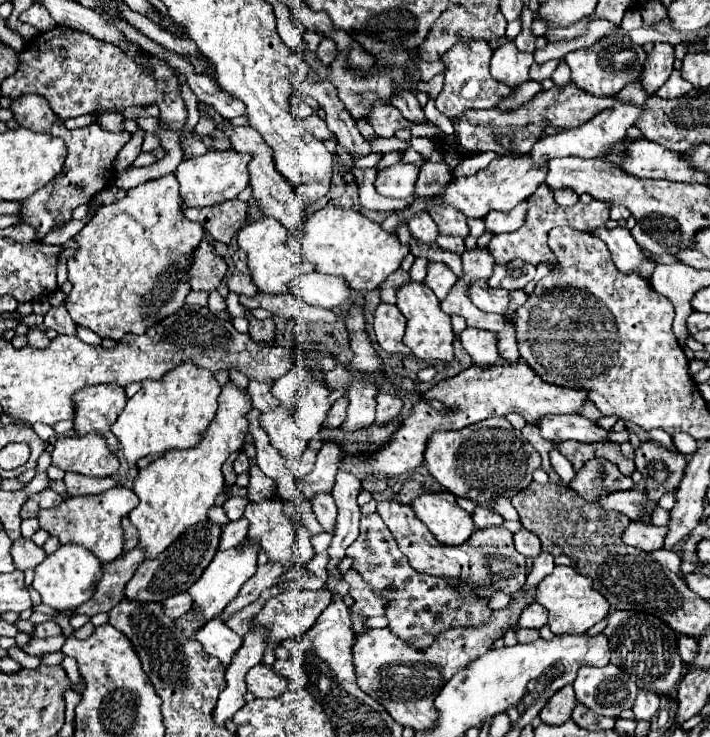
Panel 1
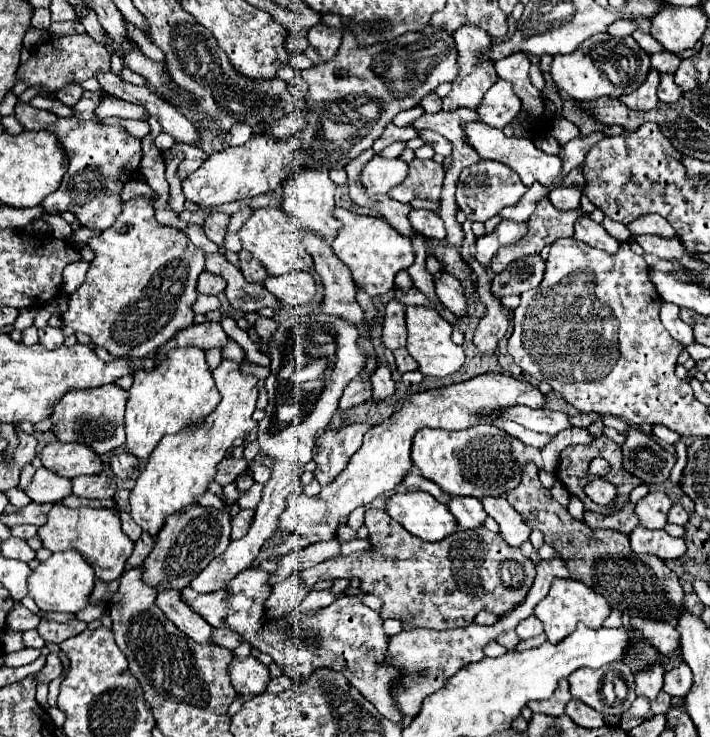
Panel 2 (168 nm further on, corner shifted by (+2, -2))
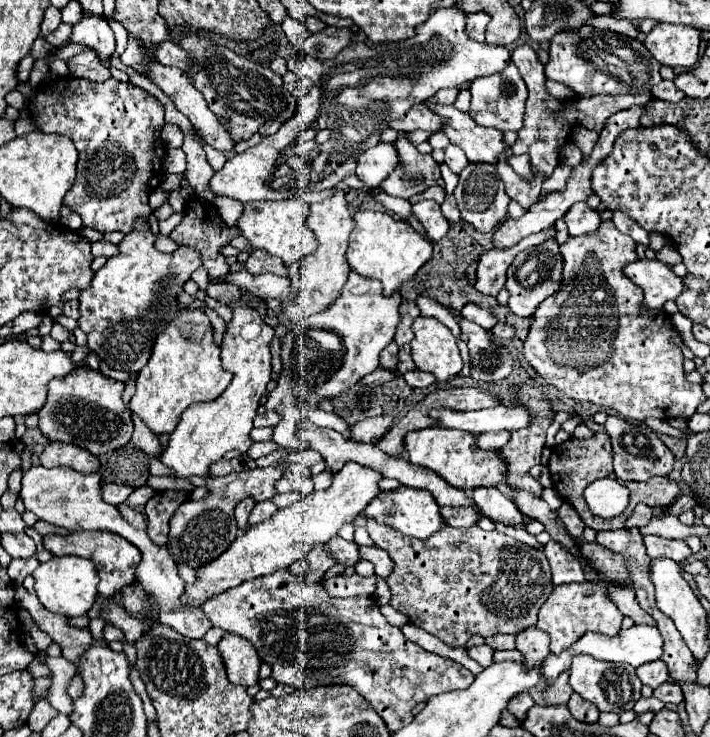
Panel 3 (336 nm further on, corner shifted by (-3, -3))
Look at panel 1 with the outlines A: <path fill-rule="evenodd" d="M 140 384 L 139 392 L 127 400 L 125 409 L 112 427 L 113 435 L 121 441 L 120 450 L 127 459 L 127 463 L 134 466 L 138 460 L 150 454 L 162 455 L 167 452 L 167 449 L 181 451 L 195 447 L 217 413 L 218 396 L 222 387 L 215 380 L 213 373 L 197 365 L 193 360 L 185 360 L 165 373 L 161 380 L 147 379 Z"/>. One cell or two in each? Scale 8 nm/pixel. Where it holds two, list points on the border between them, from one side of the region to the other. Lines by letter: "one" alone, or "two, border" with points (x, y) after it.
A: one

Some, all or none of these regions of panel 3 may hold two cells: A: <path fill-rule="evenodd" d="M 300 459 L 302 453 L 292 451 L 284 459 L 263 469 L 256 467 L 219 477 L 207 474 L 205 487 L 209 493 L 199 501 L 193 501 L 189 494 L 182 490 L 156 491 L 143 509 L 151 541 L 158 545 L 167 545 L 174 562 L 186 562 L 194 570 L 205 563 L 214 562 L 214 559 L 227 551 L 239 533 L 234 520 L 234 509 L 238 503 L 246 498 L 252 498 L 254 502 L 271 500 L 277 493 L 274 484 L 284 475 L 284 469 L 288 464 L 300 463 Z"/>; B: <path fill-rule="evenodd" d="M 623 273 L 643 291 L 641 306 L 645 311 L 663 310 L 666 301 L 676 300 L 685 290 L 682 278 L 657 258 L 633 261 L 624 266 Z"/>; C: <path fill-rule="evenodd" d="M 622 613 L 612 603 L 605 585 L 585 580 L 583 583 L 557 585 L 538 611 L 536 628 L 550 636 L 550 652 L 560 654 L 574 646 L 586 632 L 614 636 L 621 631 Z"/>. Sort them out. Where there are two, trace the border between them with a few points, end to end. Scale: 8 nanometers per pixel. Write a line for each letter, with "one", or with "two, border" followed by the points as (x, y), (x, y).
A: two, border (188, 497), (169, 518), (167, 544)
B: one
C: one

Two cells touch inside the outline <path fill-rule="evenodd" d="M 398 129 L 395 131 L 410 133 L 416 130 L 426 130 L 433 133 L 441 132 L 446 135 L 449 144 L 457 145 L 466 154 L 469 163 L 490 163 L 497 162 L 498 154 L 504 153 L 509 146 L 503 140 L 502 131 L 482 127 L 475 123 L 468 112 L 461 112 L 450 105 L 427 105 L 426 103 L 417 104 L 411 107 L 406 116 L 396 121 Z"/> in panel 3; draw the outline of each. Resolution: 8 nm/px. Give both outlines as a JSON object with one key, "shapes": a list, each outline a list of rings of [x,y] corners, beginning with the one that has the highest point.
{"shapes":[[[[426,103],[411,107],[406,116],[396,121],[398,129],[395,131],[410,133],[416,130],[426,130],[433,133],[441,132],[443,119],[430,111]]],[[[453,104],[427,106],[443,119],[441,133],[449,144],[457,145],[466,154],[469,163],[495,164],[498,154],[508,150],[502,131],[478,125],[468,112],[455,109]]]]}

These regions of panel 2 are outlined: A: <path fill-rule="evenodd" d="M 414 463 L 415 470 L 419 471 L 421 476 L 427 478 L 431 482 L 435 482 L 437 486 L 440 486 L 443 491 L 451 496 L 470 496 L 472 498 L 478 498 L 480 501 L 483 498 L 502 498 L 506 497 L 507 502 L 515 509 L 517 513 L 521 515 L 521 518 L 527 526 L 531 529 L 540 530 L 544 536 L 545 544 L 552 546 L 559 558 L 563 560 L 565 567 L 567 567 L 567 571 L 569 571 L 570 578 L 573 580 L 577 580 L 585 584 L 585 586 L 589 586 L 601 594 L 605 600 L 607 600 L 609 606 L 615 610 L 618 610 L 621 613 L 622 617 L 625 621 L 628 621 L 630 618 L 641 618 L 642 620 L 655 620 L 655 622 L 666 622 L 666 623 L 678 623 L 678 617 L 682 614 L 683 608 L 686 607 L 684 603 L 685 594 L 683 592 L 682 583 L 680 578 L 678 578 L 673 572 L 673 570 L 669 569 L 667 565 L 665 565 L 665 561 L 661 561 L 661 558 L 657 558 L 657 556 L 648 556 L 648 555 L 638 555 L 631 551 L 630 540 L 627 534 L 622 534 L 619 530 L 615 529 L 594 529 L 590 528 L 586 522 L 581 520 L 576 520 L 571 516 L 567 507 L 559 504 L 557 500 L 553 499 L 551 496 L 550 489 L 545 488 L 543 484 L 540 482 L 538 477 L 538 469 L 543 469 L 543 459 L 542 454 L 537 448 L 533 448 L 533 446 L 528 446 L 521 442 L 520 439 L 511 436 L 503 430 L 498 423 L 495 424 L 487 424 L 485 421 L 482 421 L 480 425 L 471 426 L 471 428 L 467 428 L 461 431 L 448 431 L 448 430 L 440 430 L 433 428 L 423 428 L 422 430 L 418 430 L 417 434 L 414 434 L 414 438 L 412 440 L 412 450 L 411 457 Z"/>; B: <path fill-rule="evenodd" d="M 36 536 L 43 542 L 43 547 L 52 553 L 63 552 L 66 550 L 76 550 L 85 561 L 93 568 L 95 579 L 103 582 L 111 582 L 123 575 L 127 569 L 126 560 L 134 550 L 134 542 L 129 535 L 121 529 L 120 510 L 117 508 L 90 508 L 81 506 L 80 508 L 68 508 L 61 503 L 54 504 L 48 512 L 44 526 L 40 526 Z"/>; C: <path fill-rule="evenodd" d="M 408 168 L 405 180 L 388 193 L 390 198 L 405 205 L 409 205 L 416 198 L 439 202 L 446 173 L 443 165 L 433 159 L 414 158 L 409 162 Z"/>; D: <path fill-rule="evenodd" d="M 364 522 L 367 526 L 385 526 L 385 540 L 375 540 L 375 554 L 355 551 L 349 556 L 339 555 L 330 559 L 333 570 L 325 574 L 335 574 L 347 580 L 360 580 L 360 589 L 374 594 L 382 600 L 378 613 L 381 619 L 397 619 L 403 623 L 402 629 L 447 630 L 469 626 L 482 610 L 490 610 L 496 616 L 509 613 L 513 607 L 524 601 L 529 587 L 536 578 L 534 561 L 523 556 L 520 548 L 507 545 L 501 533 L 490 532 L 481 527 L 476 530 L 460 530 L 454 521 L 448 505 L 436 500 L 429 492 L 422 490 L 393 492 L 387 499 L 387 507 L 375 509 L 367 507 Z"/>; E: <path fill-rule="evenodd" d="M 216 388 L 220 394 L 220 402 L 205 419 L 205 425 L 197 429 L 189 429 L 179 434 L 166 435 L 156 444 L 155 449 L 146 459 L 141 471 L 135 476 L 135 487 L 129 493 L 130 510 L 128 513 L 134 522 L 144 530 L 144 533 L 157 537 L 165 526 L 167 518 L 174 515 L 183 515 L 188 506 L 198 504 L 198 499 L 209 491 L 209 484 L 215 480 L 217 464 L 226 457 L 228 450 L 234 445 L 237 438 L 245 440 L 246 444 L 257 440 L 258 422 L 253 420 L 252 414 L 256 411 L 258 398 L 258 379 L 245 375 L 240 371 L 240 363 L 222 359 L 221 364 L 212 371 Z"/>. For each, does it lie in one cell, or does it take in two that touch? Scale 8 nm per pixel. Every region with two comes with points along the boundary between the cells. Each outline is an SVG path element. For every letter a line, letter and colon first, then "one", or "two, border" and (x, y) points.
A: two, border (537, 469), (531, 462), (528, 462), (521, 469), (520, 481), (506, 496)
B: one
C: one
D: two, border (384, 508), (394, 520), (398, 521), (411, 533), (426, 541), (436, 541), (459, 530)
E: one

